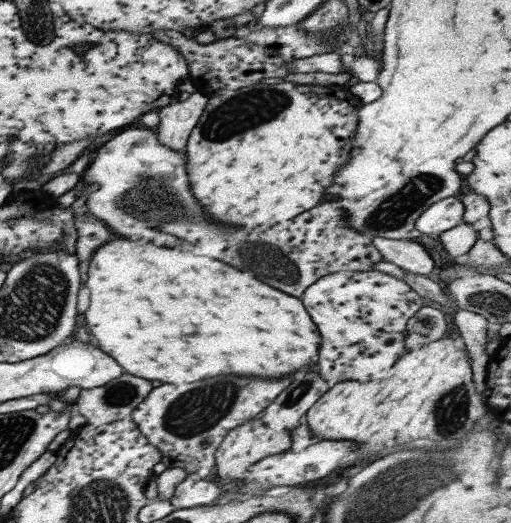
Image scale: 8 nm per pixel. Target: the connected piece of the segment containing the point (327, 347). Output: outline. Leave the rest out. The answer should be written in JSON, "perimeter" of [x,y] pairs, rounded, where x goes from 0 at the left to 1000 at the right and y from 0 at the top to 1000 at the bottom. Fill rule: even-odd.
{"perimeter":[[[742,516],[656,520],[626,530],[593,558],[593,583],[613,614],[624,621],[628,667],[624,667],[624,713],[646,740],[675,727],[714,732],[738,725],[769,702],[795,671],[795,618],[828,587],[828,574],[791,535],[781,535]]]}

